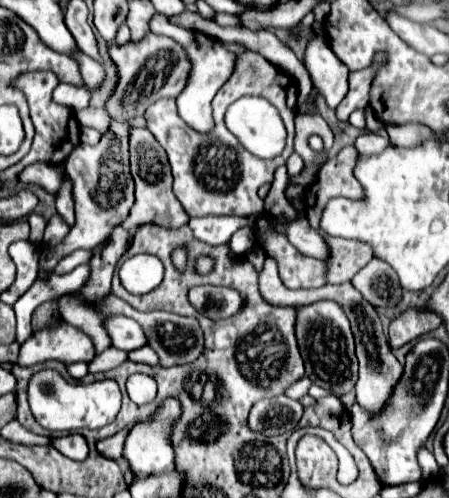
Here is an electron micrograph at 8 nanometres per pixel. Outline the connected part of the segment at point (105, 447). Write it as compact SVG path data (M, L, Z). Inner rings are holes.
M130 426L130 428L124 428L122 432L118 432L118 434L110 436L110 438L104 438L104 440L100 440L100 442L96 444L98 452L100 452L102 456L106 456L106 458L112 458L112 460L116 460L116 462L118 462L118 458L122 458L124 440L126 440L126 436L128 436L128 432L130 432L130 430L132 430L132 426Z

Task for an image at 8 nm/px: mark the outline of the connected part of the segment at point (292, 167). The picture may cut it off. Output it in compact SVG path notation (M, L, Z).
M293 153L286 162L288 176L298 175L304 168L304 161L298 154Z

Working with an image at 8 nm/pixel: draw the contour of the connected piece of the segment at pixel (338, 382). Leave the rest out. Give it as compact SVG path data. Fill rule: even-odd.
M320 300L308 306L296 306L296 340L304 358L306 376L338 394L354 390L358 378L358 362L354 356L354 338L344 308L334 300Z

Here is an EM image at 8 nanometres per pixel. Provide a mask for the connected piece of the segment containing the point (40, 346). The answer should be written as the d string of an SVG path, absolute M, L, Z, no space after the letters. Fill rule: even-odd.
M60 320L56 326L34 332L20 348L18 364L34 366L44 360L60 360L64 364L90 362L94 358L94 342L76 326Z

